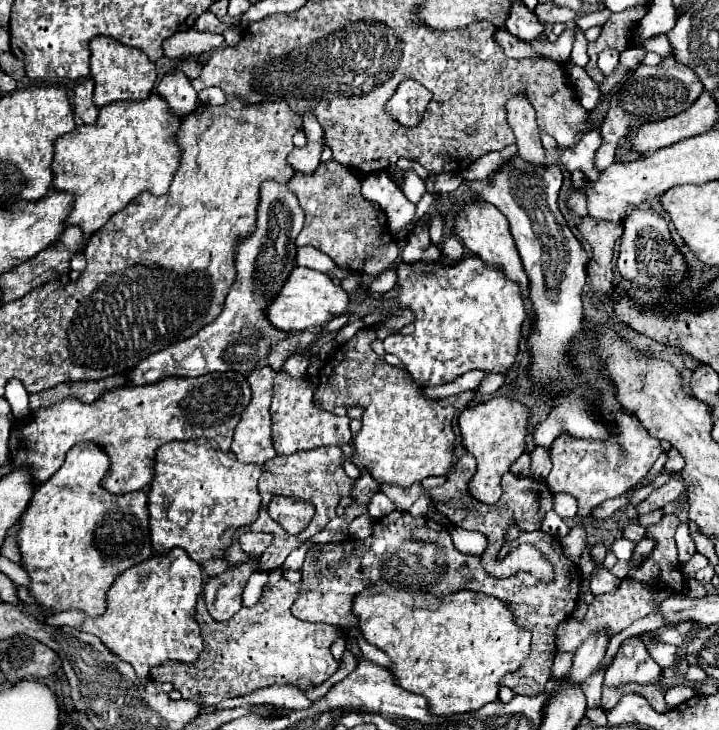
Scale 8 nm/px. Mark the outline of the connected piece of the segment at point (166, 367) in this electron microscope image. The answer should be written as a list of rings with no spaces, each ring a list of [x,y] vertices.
[[[264,181],[260,191],[256,229],[250,233],[250,237],[242,237],[242,241],[238,241],[238,249],[234,249],[236,279],[224,301],[222,313],[210,325],[202,327],[196,335],[150,355],[148,359],[140,361],[132,371],[126,371],[124,375],[130,379],[130,385],[134,387],[158,383],[166,377],[200,377],[214,371],[250,373],[258,367],[258,363],[264,365],[270,347],[286,337],[282,331],[274,329],[268,323],[266,307],[270,305],[272,297],[282,289],[286,277],[294,269],[294,241],[302,225],[302,207],[298,205],[294,193],[290,193],[288,185]]]

